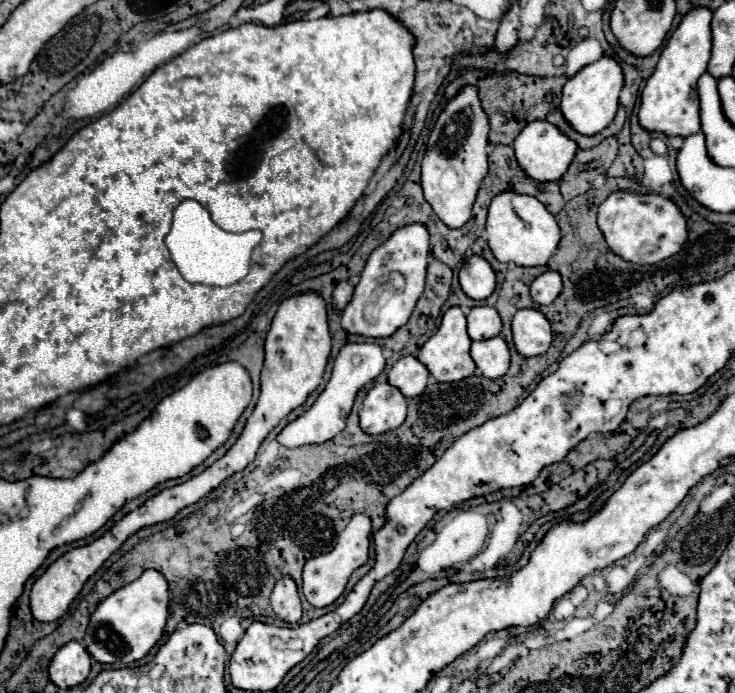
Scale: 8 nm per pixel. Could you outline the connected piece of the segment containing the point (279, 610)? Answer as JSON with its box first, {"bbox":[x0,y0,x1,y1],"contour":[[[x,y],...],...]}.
{"bbox":[270,576,302,624],"contour":[[[282,576],[272,594],[270,594],[270,604],[272,604],[272,610],[278,618],[282,618],[284,622],[290,622],[290,624],[296,624],[302,616],[302,602],[300,602],[300,596],[298,596],[298,588],[296,588],[296,582],[290,578],[290,576]]]}

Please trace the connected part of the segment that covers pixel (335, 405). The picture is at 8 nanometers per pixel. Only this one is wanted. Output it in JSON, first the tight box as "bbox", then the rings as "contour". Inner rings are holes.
{"bbox":[278,344,386,448],"contour":[[[346,344],[334,360],[332,378],[326,384],[324,392],[318,396],[312,408],[308,408],[300,418],[296,418],[278,434],[278,442],[286,448],[298,448],[304,444],[322,444],[332,440],[338,432],[344,430],[346,418],[350,414],[350,408],[354,404],[358,390],[366,382],[374,380],[384,370],[384,364],[386,362],[382,356],[382,348],[378,344]]]}

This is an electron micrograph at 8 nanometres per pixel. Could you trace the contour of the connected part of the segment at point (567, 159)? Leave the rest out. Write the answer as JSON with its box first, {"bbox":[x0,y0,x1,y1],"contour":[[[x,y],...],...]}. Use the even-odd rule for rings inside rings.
{"bbox":[512,120,578,182],"contour":[[[536,120],[536,122],[530,122],[520,134],[518,138],[512,142],[512,148],[516,152],[516,160],[518,160],[518,166],[536,182],[554,182],[558,180],[570,166],[578,146],[576,142],[568,140],[564,134],[558,132],[556,126],[552,126],[550,122],[542,122],[542,120]]]}

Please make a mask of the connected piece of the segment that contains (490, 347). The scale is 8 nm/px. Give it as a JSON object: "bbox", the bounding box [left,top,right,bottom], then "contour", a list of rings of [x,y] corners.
{"bbox":[470,336,510,380],"contour":[[[494,336],[494,338],[482,340],[482,342],[472,342],[470,356],[484,378],[496,380],[508,372],[510,352],[508,352],[508,344],[504,342],[502,336]]]}

